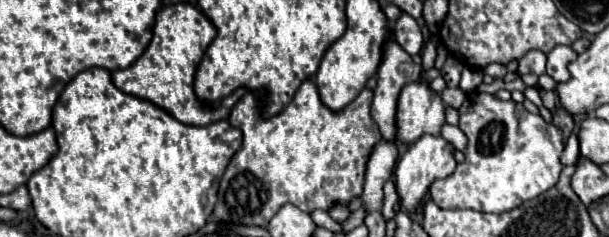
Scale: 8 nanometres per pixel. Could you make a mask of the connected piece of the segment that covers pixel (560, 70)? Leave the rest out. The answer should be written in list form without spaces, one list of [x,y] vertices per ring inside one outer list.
[[[554,46],[554,50],[548,54],[548,62],[546,62],[546,74],[552,76],[556,82],[566,82],[566,78],[570,78],[568,72],[568,62],[572,62],[578,54],[570,48],[570,46]]]

